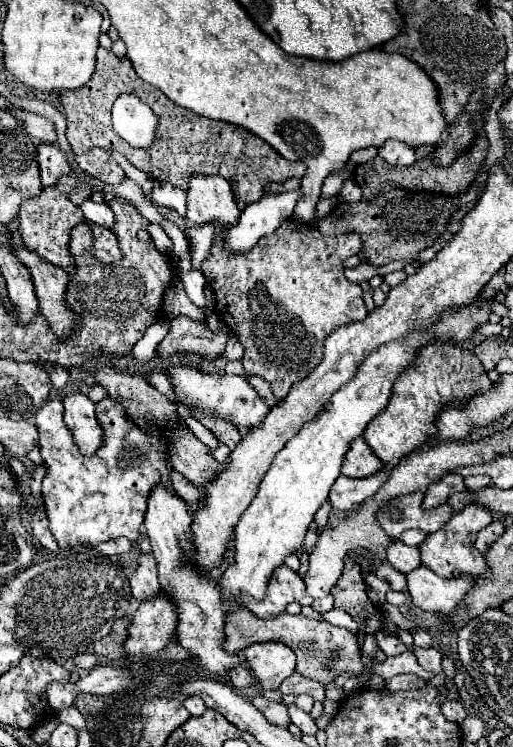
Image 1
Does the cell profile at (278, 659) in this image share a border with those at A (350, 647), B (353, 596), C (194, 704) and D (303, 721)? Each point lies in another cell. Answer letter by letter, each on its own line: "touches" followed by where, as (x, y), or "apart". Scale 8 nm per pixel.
A: touches (275, 641)
B: apart
C: apart
D: apart

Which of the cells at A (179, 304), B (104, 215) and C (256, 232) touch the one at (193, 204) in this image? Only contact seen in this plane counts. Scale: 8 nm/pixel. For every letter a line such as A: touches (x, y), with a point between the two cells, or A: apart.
A: apart
B: apart
C: touches (237, 222)

